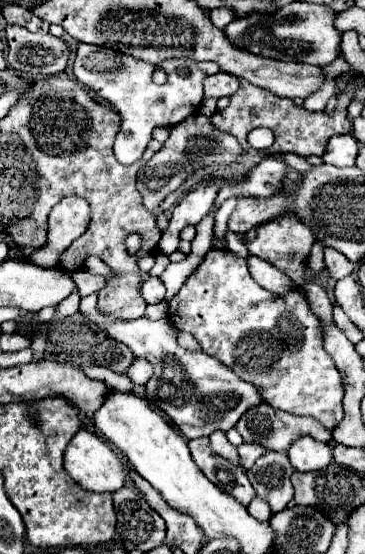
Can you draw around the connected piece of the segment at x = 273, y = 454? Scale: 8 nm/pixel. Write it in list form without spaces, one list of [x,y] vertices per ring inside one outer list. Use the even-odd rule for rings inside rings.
[[[265,451],[265,455],[261,455],[247,471],[247,477],[257,497],[265,499],[273,513],[279,513],[293,499],[293,485],[289,481],[291,473],[293,465],[285,451]]]

